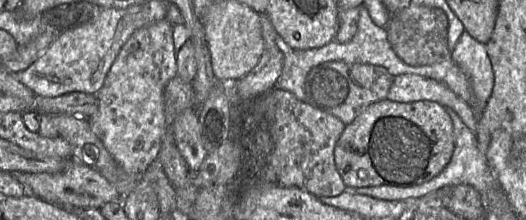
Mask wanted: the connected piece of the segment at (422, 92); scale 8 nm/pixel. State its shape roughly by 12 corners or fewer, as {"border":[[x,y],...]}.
{"border":[[394,77],[387,98],[437,102],[476,132],[477,110],[444,83]]}

